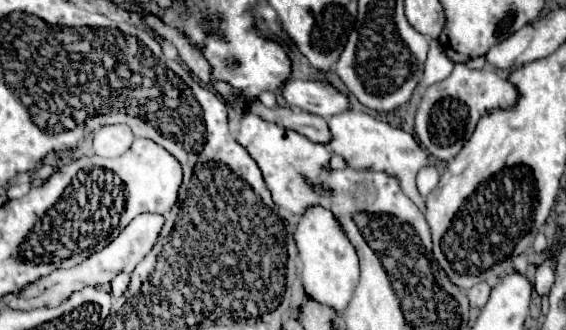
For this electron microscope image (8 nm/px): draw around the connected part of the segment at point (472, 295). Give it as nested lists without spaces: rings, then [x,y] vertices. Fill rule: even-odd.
[[[477,283],[477,285],[473,285],[473,287],[467,291],[469,305],[471,305],[473,309],[481,309],[481,307],[487,303],[487,299],[489,299],[489,291],[491,291],[491,287],[489,287],[487,283]]]

